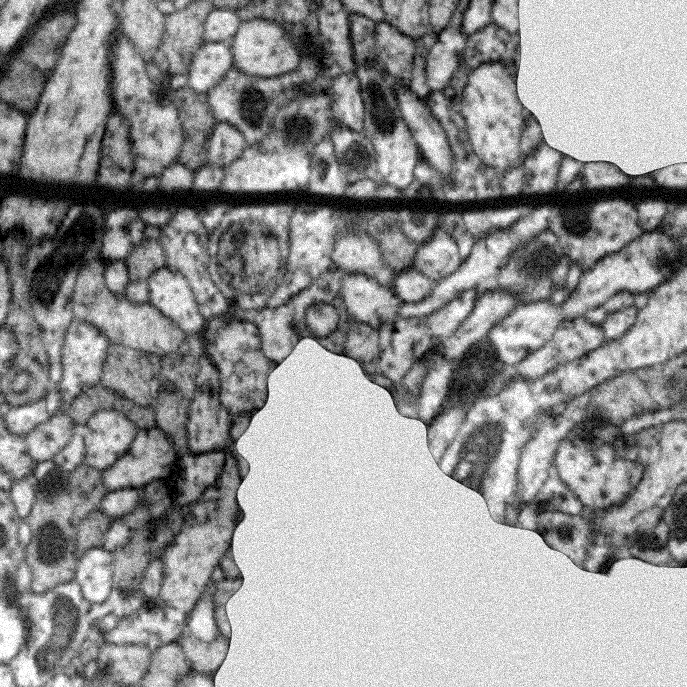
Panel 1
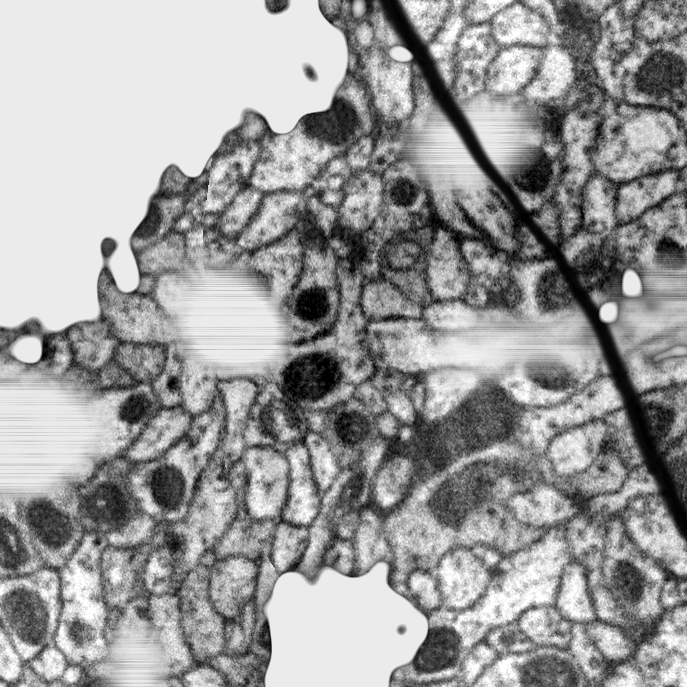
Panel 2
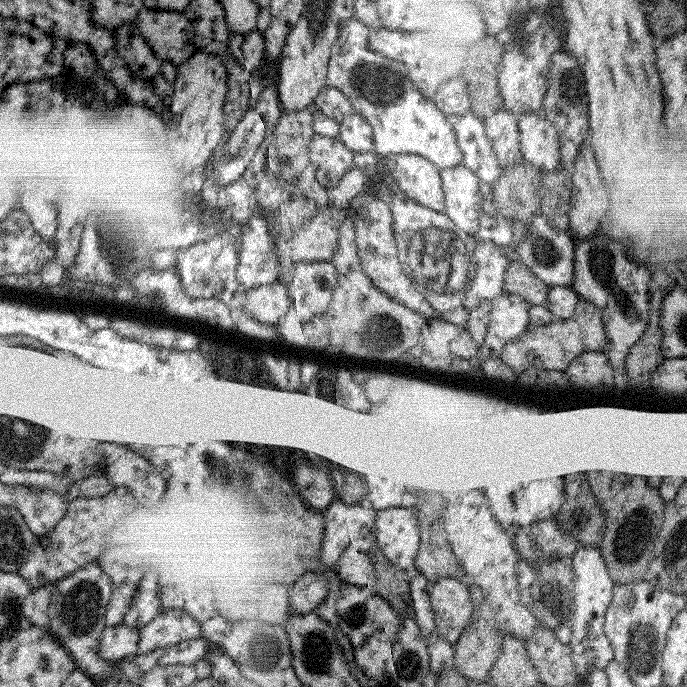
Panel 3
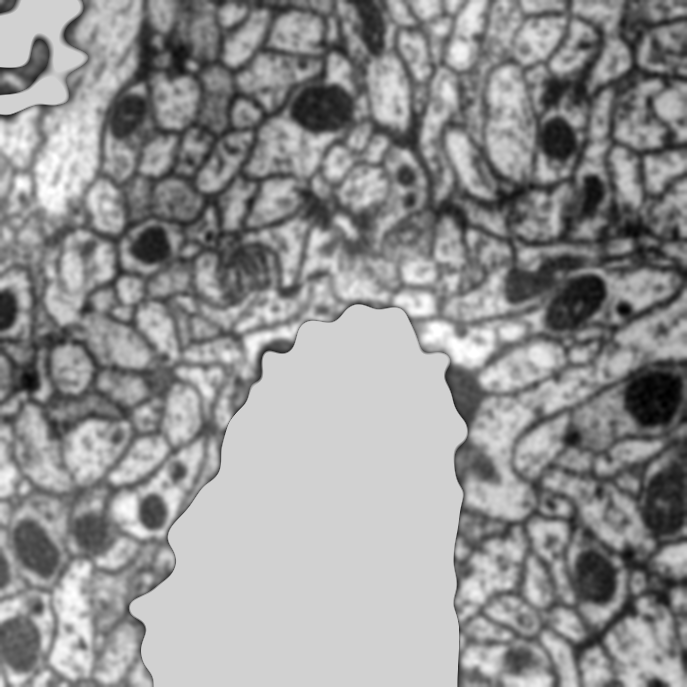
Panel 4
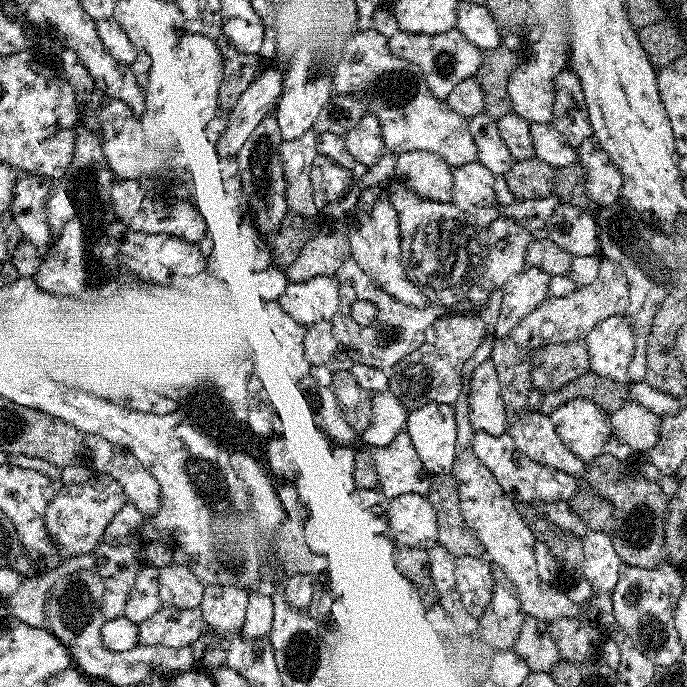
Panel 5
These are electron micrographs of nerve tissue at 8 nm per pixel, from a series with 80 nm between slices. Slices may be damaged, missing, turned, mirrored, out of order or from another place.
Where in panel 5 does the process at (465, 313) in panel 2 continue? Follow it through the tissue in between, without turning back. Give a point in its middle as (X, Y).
(269, 286)

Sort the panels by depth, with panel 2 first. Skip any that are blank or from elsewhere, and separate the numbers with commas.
2, 4, 3, 5, 1

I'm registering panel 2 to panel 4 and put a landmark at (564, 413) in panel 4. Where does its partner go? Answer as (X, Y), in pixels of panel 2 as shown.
(603, 421)

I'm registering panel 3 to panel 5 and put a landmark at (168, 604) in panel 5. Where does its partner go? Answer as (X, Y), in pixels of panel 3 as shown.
(172, 604)

